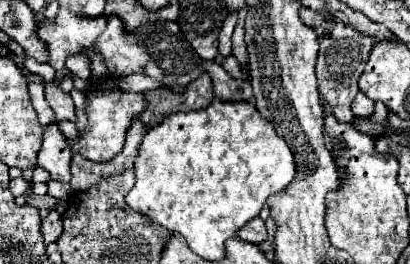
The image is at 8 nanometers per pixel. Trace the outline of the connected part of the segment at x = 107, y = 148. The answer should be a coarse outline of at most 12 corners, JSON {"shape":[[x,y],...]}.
{"shape":[[106,81],[86,91],[88,125],[72,153],[104,163],[118,155],[132,121],[146,111],[142,93]]}

